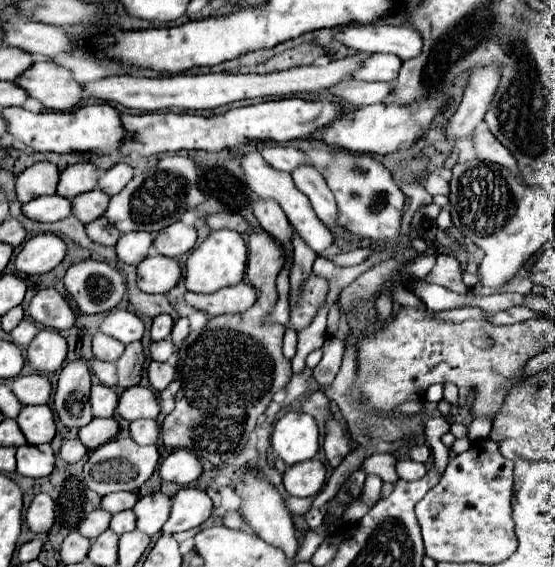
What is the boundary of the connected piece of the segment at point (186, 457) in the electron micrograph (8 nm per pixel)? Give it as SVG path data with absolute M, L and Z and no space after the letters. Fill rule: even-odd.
M185 448L173 450L159 466L159 476L165 482L175 482L183 486L189 482L195 482L201 476L201 472L203 472L203 466L199 458Z

